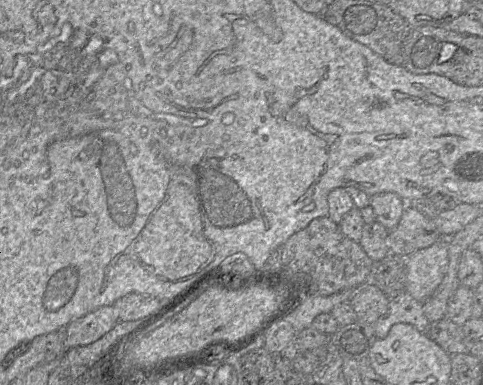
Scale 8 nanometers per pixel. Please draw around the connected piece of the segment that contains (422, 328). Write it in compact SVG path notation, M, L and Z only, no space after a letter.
M407 291L390 300L388 313L374 324L377 339L385 338L397 323L412 324L419 332L426 332L430 321L424 313L424 304L414 299Z

